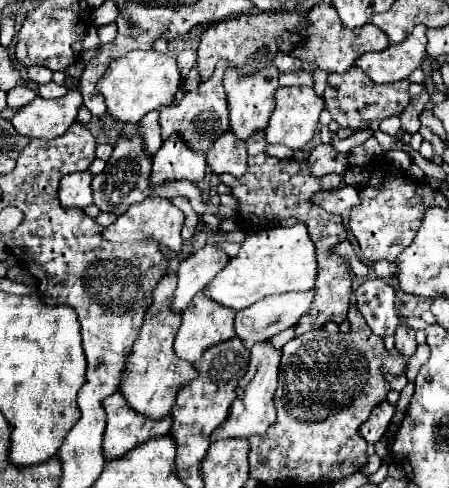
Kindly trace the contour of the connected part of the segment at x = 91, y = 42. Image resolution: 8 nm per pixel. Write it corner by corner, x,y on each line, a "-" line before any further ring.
91,25
89,29
87,30
86,34
87,35
85,35
82,41
82,44
83,44
82,52
83,53
96,49
101,44
99,37
98,37
96,26

